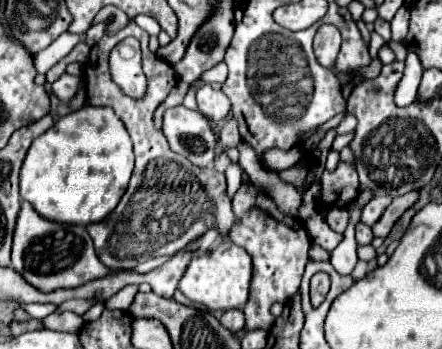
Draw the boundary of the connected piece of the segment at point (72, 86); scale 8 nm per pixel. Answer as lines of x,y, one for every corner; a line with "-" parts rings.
64,74
64,76
60,76
60,78
52,84
52,92
54,92
62,102
68,102
68,100
76,94
76,90
78,90
80,82
82,82
82,78
80,78
80,76

